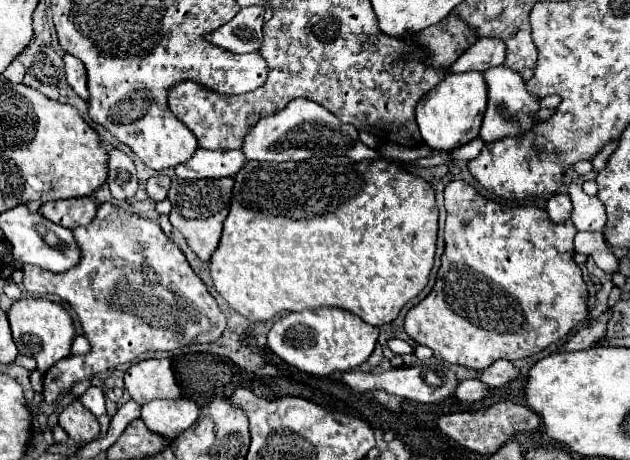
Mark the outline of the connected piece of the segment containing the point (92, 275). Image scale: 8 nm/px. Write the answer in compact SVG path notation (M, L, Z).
M109 202L99 204L95 220L87 226L73 230L75 242L81 252L81 260L67 272L47 272L31 264L23 266L23 286L31 294L51 294L65 300L79 316L83 336L89 340L91 350L85 356L67 356L53 364L43 378L43 400L53 404L61 394L69 392L73 398L79 398L91 380L99 372L107 372L119 364L133 362L143 352L171 352L189 344L215 342L225 330L225 316L217 308L217 300L209 294L203 280L191 270L185 254L169 236L159 228L137 214L129 214L123 208L117 208Z

